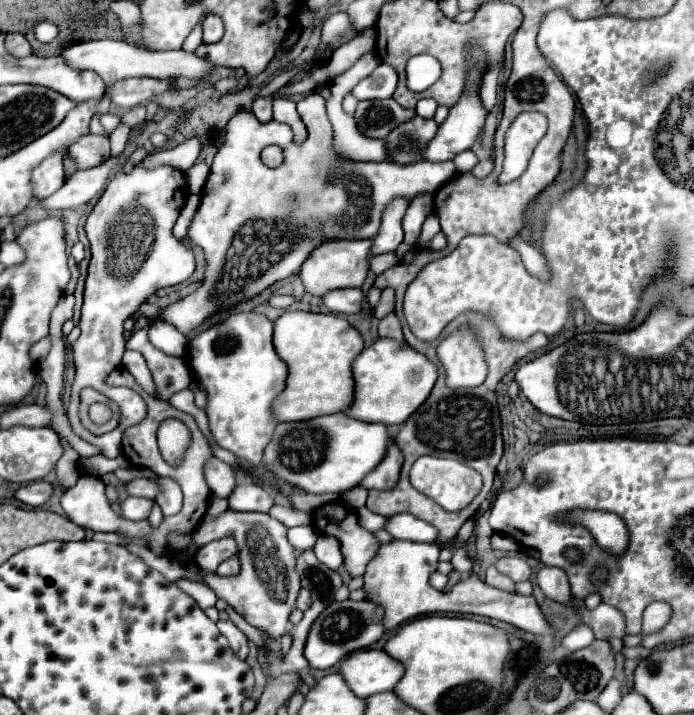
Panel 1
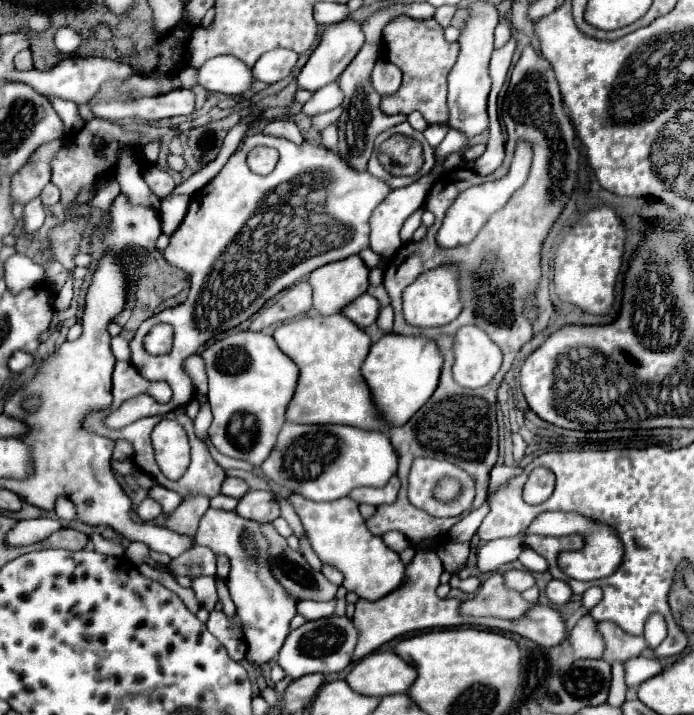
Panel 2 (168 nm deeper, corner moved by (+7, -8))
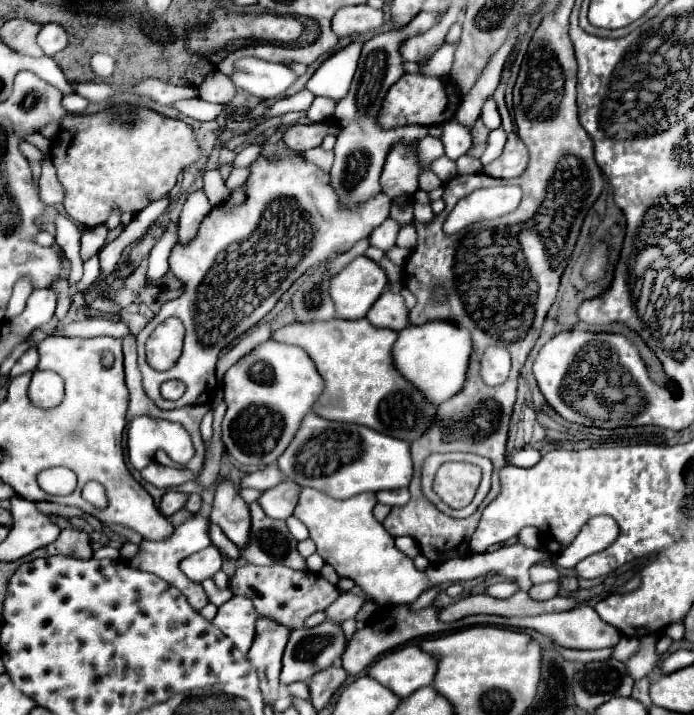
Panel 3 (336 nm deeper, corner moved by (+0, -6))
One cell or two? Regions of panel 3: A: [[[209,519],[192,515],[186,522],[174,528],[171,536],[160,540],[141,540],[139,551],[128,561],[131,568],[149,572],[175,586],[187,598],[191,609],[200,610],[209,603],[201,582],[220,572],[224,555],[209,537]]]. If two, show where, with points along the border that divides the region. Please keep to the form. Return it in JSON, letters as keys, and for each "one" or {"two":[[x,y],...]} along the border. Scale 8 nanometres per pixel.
{"A":{"two":[[212,543],[187,555],[178,564],[179,568],[189,578],[200,583]]}}

